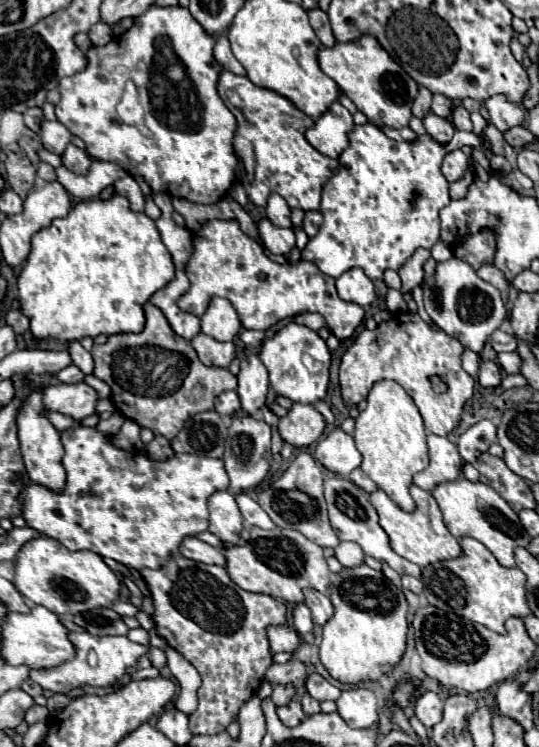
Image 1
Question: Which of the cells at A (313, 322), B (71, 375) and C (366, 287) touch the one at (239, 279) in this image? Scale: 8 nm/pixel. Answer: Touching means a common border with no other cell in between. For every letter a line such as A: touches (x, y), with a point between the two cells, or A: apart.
A: touches (314, 312)
B: apart
C: touches (347, 300)

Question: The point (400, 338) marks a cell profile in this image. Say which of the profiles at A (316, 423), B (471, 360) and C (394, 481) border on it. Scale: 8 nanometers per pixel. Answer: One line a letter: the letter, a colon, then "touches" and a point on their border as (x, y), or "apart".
A: apart
B: touches (464, 368)
C: touches (408, 396)

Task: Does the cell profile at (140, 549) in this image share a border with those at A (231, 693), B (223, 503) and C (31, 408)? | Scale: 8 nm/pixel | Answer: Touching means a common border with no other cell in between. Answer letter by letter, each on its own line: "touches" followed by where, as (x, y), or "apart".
A: touches (161, 566)
B: touches (208, 507)
C: touches (64, 470)

